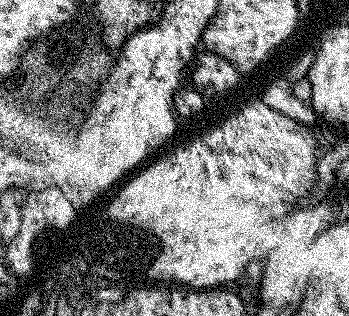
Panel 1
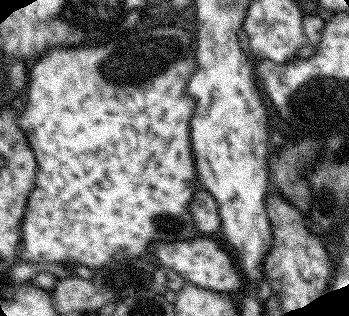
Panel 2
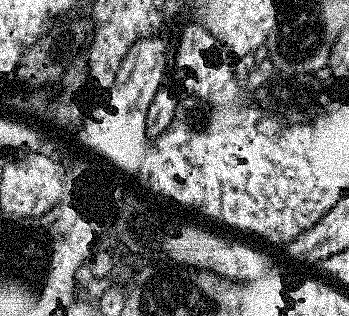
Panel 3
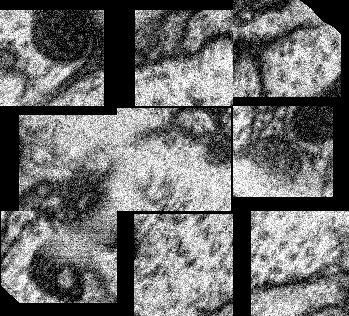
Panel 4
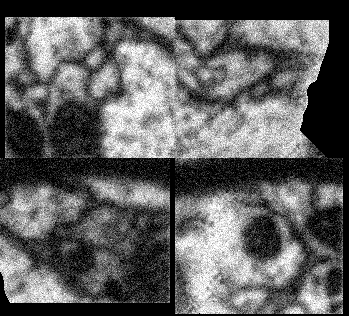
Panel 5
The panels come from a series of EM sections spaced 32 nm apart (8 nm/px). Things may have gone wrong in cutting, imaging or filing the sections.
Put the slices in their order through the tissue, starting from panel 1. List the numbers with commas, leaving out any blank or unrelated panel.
1, 5, 4, 2, 3

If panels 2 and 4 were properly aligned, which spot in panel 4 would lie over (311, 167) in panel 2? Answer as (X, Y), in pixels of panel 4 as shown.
(151, 20)

